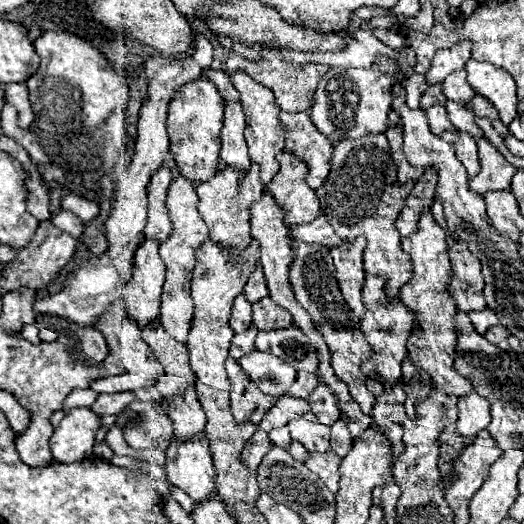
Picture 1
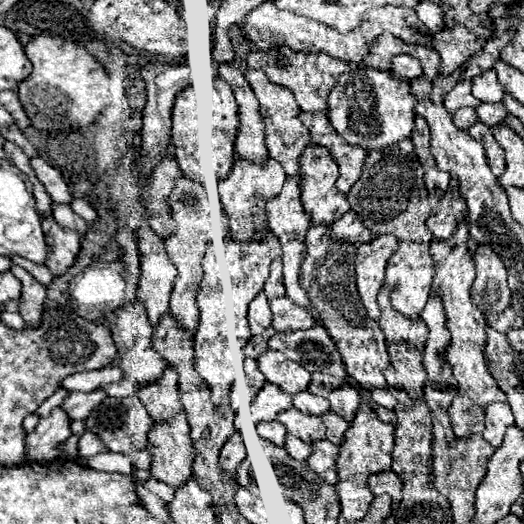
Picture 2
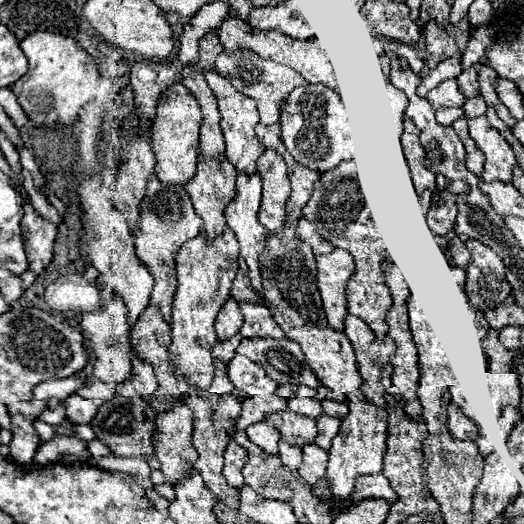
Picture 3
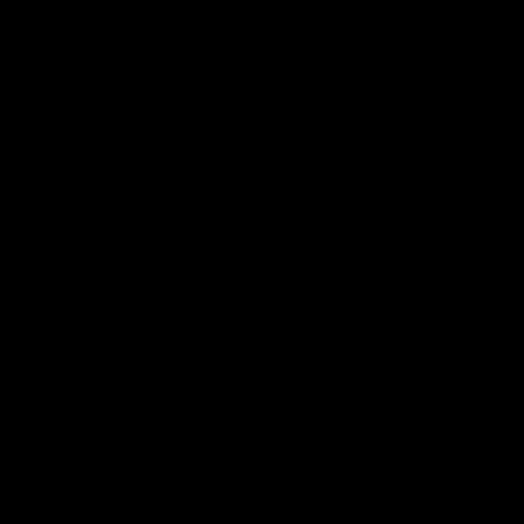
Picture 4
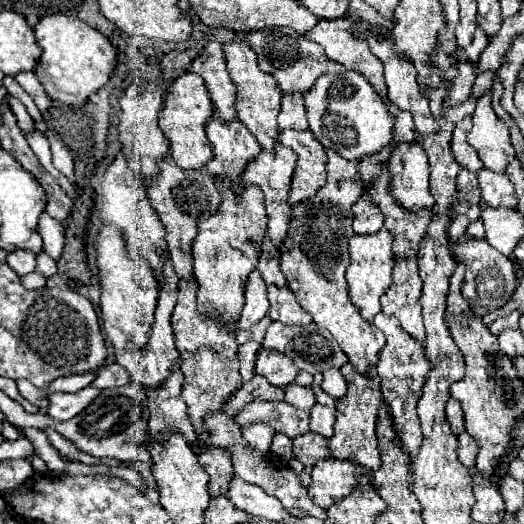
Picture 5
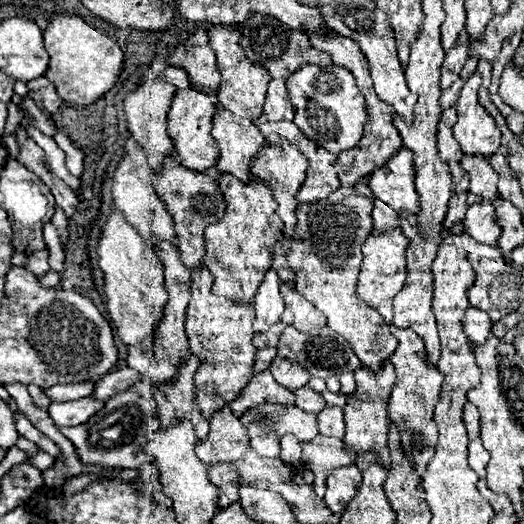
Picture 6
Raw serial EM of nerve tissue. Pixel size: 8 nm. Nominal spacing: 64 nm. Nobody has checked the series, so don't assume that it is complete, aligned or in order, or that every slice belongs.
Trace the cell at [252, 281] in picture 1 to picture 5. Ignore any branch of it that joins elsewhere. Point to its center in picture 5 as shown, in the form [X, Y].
[270, 270]

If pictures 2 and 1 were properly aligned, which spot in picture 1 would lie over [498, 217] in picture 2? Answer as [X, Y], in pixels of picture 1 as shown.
[470, 216]

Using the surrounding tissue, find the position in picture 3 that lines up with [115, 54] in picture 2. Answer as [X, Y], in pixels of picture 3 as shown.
[109, 56]

